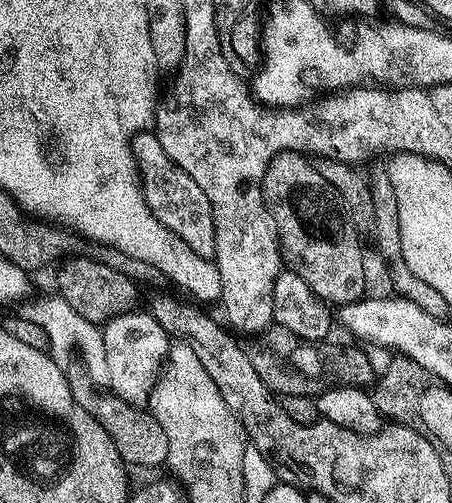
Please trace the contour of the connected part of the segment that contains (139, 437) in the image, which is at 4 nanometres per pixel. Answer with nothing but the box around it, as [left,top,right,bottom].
[66,362,168,467]

